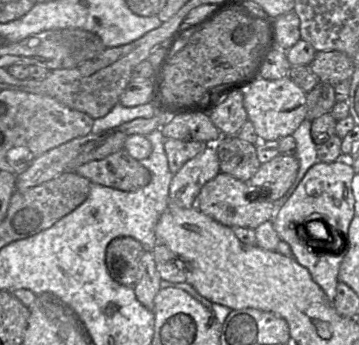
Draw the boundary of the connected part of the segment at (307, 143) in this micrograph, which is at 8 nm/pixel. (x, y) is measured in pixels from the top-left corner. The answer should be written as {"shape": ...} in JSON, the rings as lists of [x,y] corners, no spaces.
{"shape":[[[304,120],[300,126],[292,134],[296,141],[296,154],[295,157],[299,162],[299,169],[297,177],[286,192],[286,194],[279,200],[273,201],[275,206],[275,213],[279,210],[284,203],[289,199],[295,191],[306,172],[318,162],[317,159],[317,145],[314,143],[311,136],[312,121]]]}

